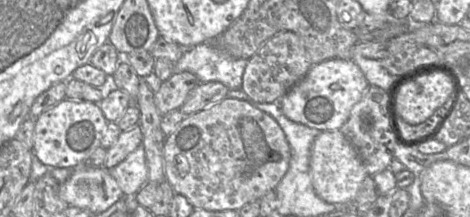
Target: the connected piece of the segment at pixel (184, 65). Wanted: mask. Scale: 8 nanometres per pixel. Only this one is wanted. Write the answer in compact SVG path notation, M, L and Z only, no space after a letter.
M201 43L184 49L181 58L174 63L174 73L188 71L195 74L200 83L218 81L230 90L242 87L242 78L248 59L236 59L216 49L212 44Z

